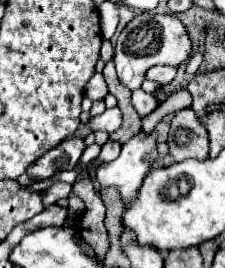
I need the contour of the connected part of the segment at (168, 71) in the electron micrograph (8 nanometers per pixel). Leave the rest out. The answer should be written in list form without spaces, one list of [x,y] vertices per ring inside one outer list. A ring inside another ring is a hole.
[[[167,65],[167,67],[153,67],[151,71],[147,71],[147,79],[165,85],[165,83],[171,83],[175,79],[175,73],[177,73],[177,67],[171,67],[171,65]]]

